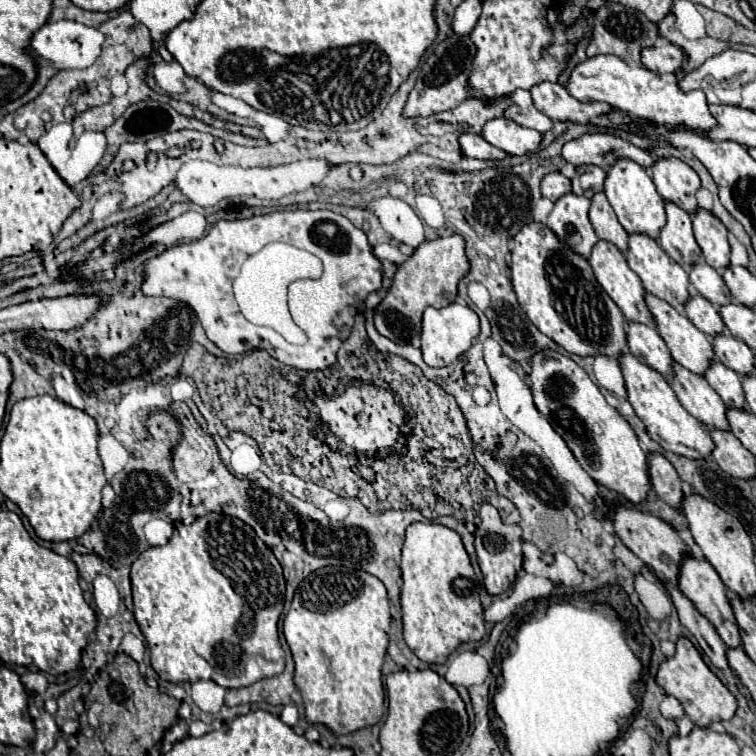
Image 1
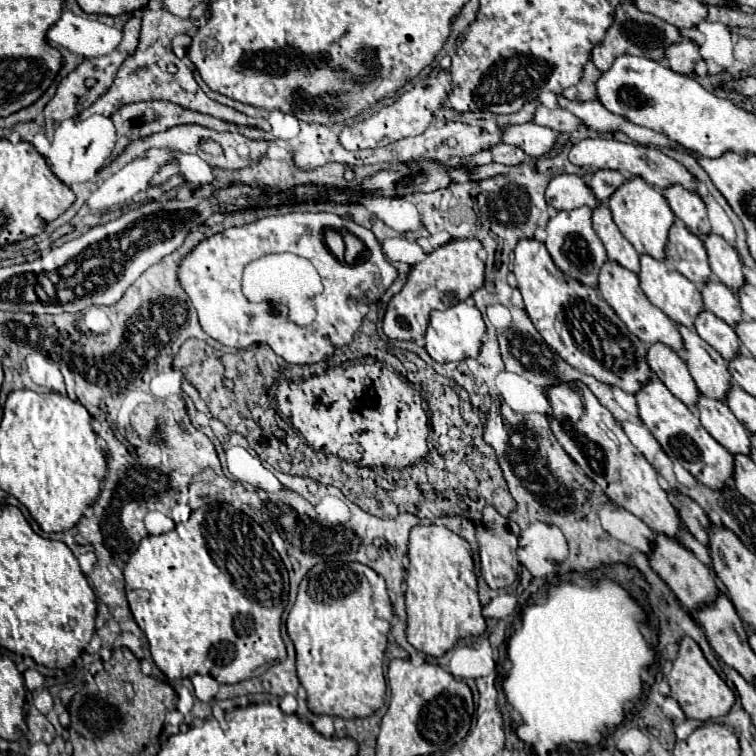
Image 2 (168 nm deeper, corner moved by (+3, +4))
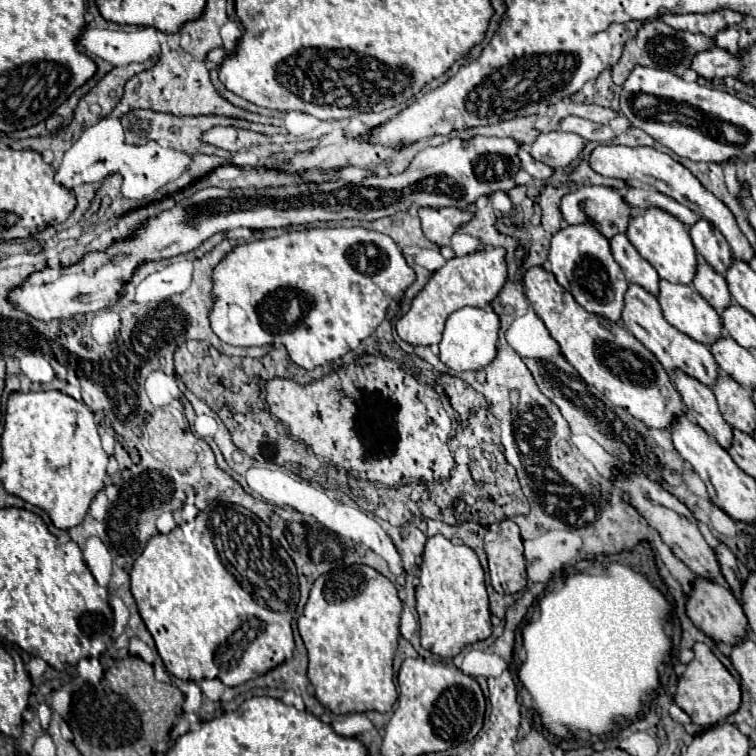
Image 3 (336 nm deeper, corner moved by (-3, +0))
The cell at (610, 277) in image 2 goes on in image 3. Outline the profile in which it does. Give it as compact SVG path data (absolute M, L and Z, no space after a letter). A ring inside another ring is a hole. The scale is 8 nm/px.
M631 284L625 294L625 308L623 308L623 326L647 348L653 352L653 356L663 364L663 368L673 374L681 370L685 376L691 376L699 380L705 386L713 386L719 376L719 366L711 354L711 350L705 344L697 344L697 340L689 340L689 336L681 336L677 328L673 328L661 312L661 306L657 298L649 292L645 292L641 286Z

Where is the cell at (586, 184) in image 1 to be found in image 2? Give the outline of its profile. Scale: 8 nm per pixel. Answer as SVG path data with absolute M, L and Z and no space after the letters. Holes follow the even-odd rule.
M597 170L589 178L589 188L597 200L607 204L607 198L615 192L615 188L619 188L619 184L623 184L623 180L625 176L615 170Z

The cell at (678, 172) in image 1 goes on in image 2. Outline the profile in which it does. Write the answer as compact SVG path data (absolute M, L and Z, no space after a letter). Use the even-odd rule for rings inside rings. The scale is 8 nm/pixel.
M671 184L671 186L663 188L663 196L667 198L673 214L691 232L695 232L695 236L703 238L707 232L711 232L707 212L705 212L705 204L695 192L683 188L681 184Z

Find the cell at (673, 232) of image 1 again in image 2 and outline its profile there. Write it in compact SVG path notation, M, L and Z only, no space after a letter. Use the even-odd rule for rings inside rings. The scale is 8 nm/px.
M679 220L669 230L669 242L665 246L665 262L695 284L705 284L711 276L707 252L701 238L695 236Z

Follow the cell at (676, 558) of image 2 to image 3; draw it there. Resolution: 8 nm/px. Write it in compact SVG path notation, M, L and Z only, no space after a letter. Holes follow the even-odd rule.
M697 578L697 584L693 584L693 592L687 600L687 616L693 620L693 624L703 630L707 636L711 636L715 642L725 642L729 646L737 646L745 640L747 636L747 616L743 614L741 604L737 598L723 586L723 584L713 584L709 580Z

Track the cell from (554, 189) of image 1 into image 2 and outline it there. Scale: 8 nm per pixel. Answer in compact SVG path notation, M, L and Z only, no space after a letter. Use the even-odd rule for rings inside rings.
M575 174L555 176L547 186L545 200L555 210L567 210L567 208L579 208L579 206L595 208L595 204L597 204L597 200L595 200L595 196L591 196L591 190L585 184L585 180Z

